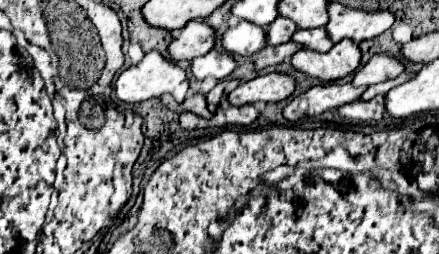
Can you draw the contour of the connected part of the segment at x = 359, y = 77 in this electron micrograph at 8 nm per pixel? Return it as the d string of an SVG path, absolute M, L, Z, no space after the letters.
M376 54L368 60L366 66L362 66L354 72L352 84L356 84L356 86L380 84L390 78L396 78L398 74L402 74L402 70L404 70L404 64L400 60L390 58L388 54Z

